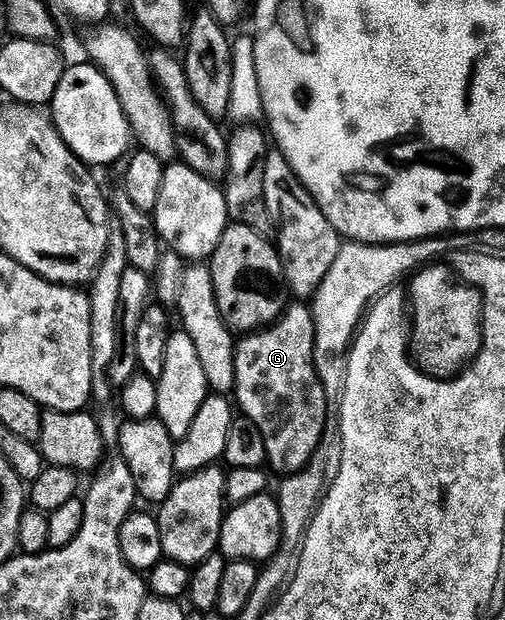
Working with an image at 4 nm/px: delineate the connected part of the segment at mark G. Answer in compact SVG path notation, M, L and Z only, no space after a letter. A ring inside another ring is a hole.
M304 302L293 304L282 310L272 325L252 333L245 333L236 340L233 360L235 361L235 385L233 391L240 414L253 424L261 434L265 446L265 462L270 472L278 471L281 477L296 475L308 466L325 432L325 388L317 380L317 369L313 361L313 346L317 330L313 325L312 310Z

